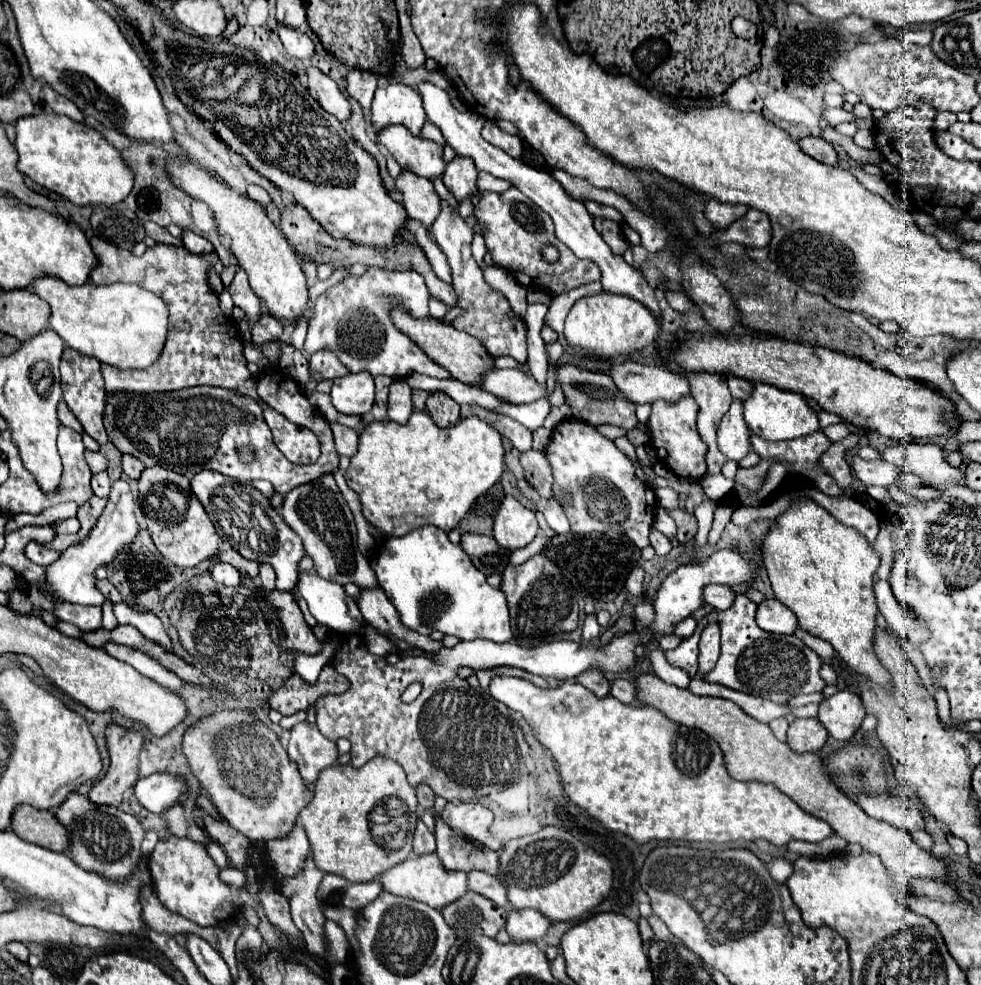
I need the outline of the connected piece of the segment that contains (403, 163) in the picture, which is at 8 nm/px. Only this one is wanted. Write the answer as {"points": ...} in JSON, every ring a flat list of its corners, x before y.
{"points":[[388,125,374,133,376,143,386,147,402,169,432,179,444,173,442,145,412,135,404,125]]}

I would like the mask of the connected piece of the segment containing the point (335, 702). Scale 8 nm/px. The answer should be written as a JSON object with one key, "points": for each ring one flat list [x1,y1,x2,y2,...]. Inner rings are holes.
{"points":[[338,633,336,641,336,653,334,657,330,657,328,665,332,663,332,667,338,673,348,677,350,689,342,695,318,697,316,725,320,733,332,741,340,737,346,737,350,741,350,755,354,767,362,767,378,755,390,757,404,767,408,783,412,787,426,783,436,791,436,795,444,797,446,801,482,799,496,791,502,791,506,785,518,783,528,775,524,761,532,749,526,743,520,725,516,721,512,725,512,711,504,703,496,703,496,699,492,699,490,693,482,691,480,705,480,691,472,689,466,679,458,677,456,671,442,667,440,663,434,663,432,657,404,655,404,659,400,659,396,665,388,665,382,657,372,655,366,643,356,633],[414,681,422,683,422,697,418,697,416,703,404,705,400,701,400,695]]}

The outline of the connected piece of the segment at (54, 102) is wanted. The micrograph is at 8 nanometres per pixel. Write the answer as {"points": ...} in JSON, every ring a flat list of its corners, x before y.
{"points":[[44,87,44,97,46,97,46,103,52,107,54,113,58,115,68,115,70,119,82,123,84,121,84,115,82,111,70,101,70,99,64,99,62,95,56,95,56,91,52,91,50,87]]}

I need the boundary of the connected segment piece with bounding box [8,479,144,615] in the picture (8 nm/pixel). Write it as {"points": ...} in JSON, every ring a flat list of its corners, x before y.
{"points":[[124,479,116,481,112,485,112,493,110,493,106,509,100,515,96,527,88,533,88,537,84,537,80,543,68,547,54,563,50,563,46,567,46,579,42,585,28,583,26,589,16,587,14,591,10,591,8,607,18,615,40,615,40,611,54,613,60,603,102,605,106,597,96,587,96,569,108,567,120,553,128,551,134,545,134,541,140,533,140,523,138,523,140,515,144,515,142,503,134,495,132,487]]}

